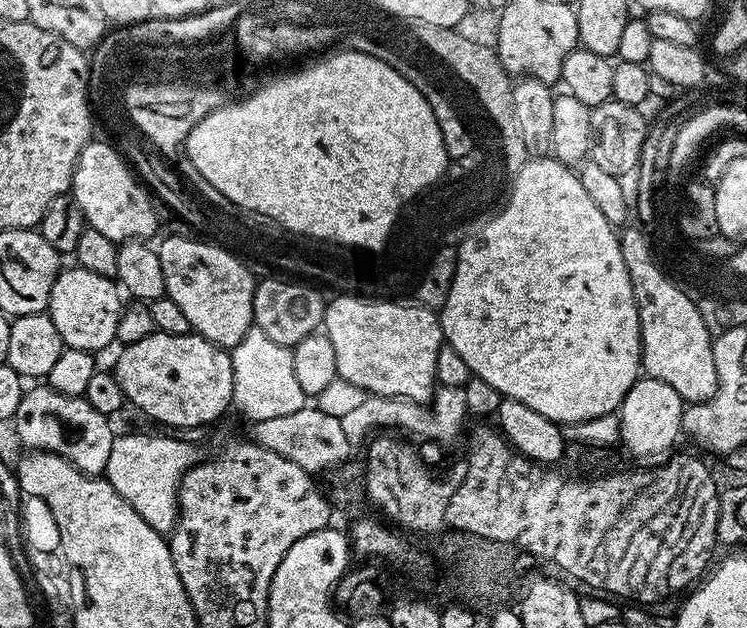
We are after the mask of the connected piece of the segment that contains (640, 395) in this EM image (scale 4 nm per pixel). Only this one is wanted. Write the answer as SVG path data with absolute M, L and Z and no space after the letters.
M651 378L637 379L636 384L626 394L626 398L620 403L618 409L618 419L620 422L619 443L621 445L624 443L636 456L661 455L660 457L663 457L665 453L669 451L667 448L670 447L676 439L681 439L682 433L680 423L682 422L685 407L686 402L678 394L678 390L666 386L666 382L658 382Z

